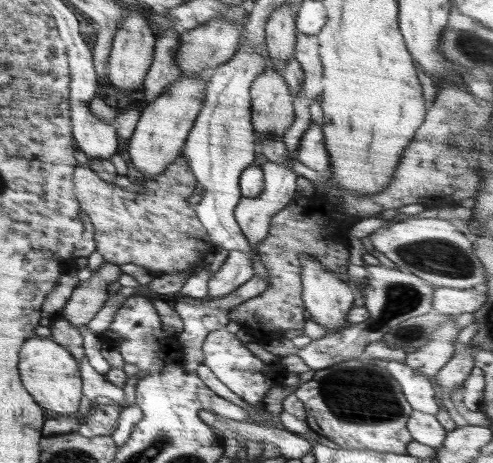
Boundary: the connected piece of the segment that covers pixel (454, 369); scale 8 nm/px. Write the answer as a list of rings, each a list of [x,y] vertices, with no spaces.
[[[462,346],[464,349],[458,353],[454,353],[452,359],[438,371],[434,377],[437,393],[443,400],[443,405],[448,411],[451,419],[457,426],[466,426],[468,422],[458,413],[456,406],[450,395],[463,385],[466,378],[470,375],[474,368],[474,353],[477,349],[473,346]]]

